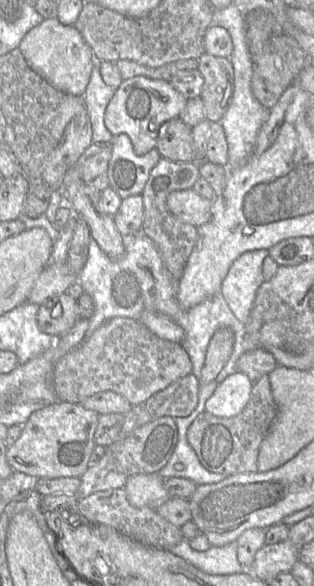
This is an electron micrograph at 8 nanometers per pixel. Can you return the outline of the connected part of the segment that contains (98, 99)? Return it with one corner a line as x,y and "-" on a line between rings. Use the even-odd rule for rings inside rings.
92,53
92,73
83,95
92,128
92,143
111,143
113,135
106,128
104,116
115,91
107,86
100,74
101,60

